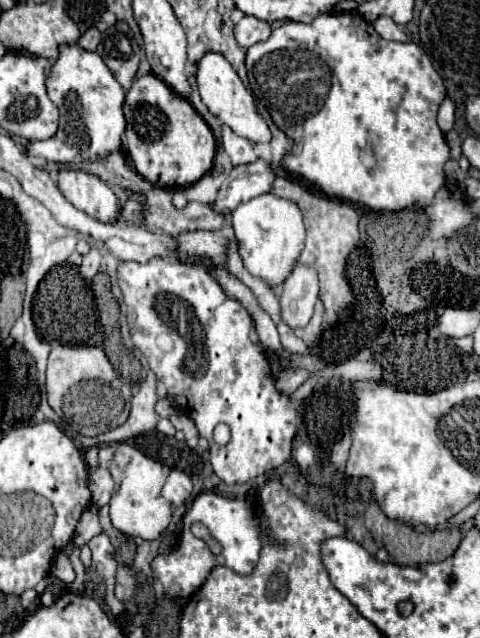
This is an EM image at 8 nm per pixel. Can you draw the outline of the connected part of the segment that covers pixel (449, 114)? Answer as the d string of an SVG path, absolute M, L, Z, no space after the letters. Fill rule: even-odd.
M445 99L439 107L439 127L441 131L451 131L453 129L453 121L455 121L455 105L451 103L451 99Z

